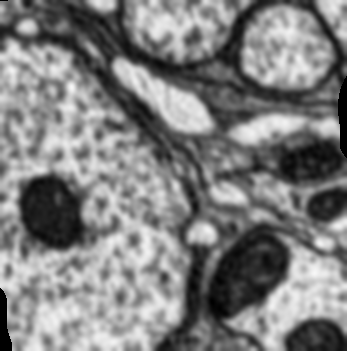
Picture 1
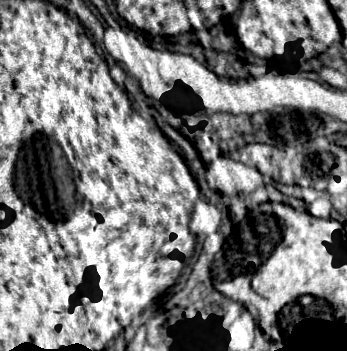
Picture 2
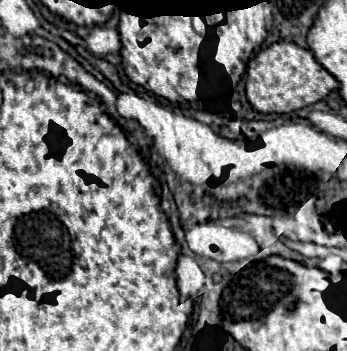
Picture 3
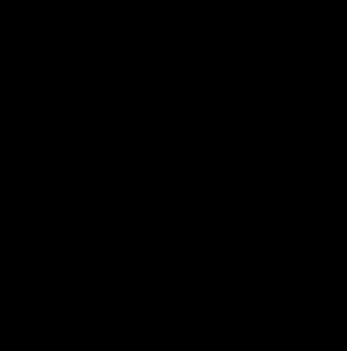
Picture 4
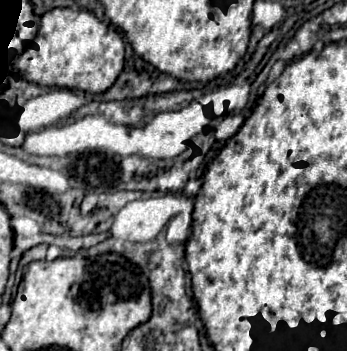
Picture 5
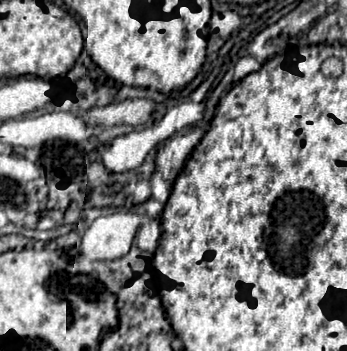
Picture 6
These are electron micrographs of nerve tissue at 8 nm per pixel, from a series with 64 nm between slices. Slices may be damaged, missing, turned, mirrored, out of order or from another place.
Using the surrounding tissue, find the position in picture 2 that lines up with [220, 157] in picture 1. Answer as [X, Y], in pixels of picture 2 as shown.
[223, 127]

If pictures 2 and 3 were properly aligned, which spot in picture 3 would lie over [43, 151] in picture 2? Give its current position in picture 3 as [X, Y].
[40, 222]

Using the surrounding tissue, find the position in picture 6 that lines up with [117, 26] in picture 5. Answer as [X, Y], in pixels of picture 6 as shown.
[74, 12]

